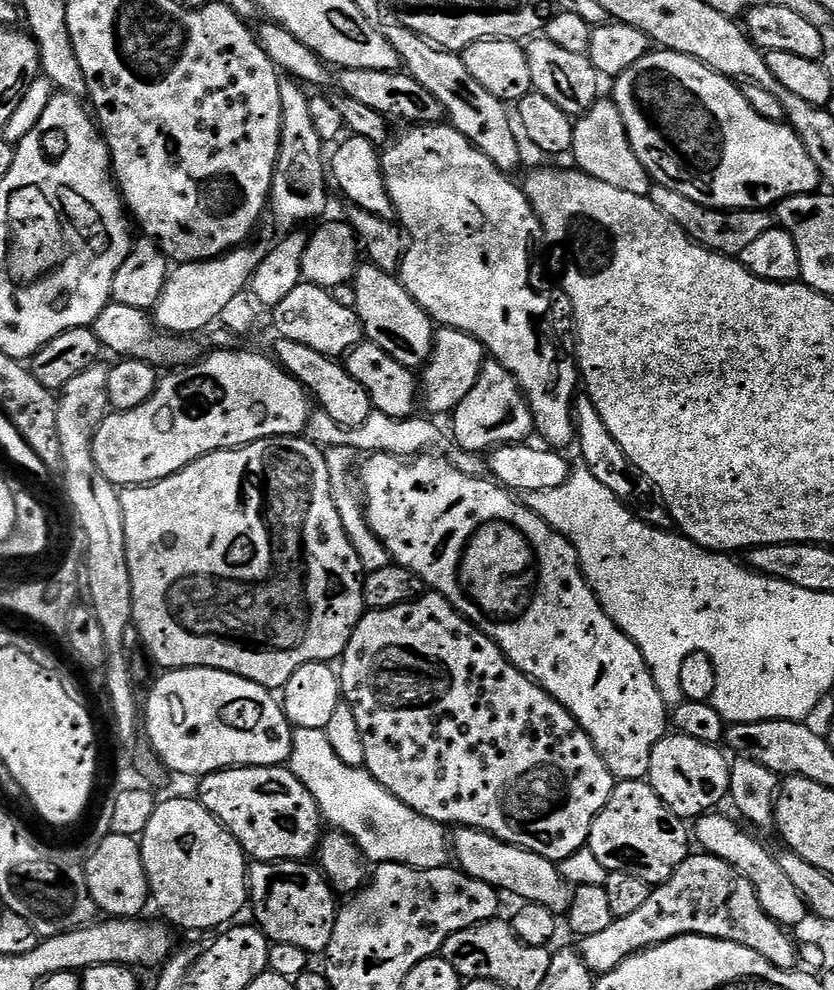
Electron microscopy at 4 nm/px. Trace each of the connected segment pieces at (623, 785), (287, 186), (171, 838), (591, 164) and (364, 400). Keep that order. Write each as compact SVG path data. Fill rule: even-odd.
M647 779L622 780L613 787L604 809L594 818L586 847L610 872L634 874L650 885L664 884L690 854L690 828L658 798Z
M284 78L280 81L282 90L282 134L280 135L280 161L276 163L276 173L272 179L272 195L270 197L270 220L272 216L272 232L276 238L283 238L297 231L307 220L319 221L324 211L328 208L328 184L330 188L330 176L326 171L326 142L318 134L314 126L314 117L311 114L311 99L305 85L292 78Z
M161 799L154 814L150 816L143 836L139 837L139 842L151 899L164 911L163 919L169 925L220 930L231 925L243 908L245 911L250 900L250 864L246 853L239 842L220 825L218 818L214 818L214 814L210 814L210 810L200 804L199 799Z
M611 98L597 100L589 112L575 121L570 156L571 159L576 159L575 167L579 171L598 178L598 182L610 182L610 186L618 186L618 190L648 196L654 187L654 180L648 175L647 166L640 161L638 154L630 146L620 107Z
M277 337L272 350L275 359L285 371L291 373L300 384L308 389L317 400L321 411L330 414L334 422L347 428L357 428L374 410L368 391L348 372L347 367L337 359L322 355L316 350L302 346L284 337Z

